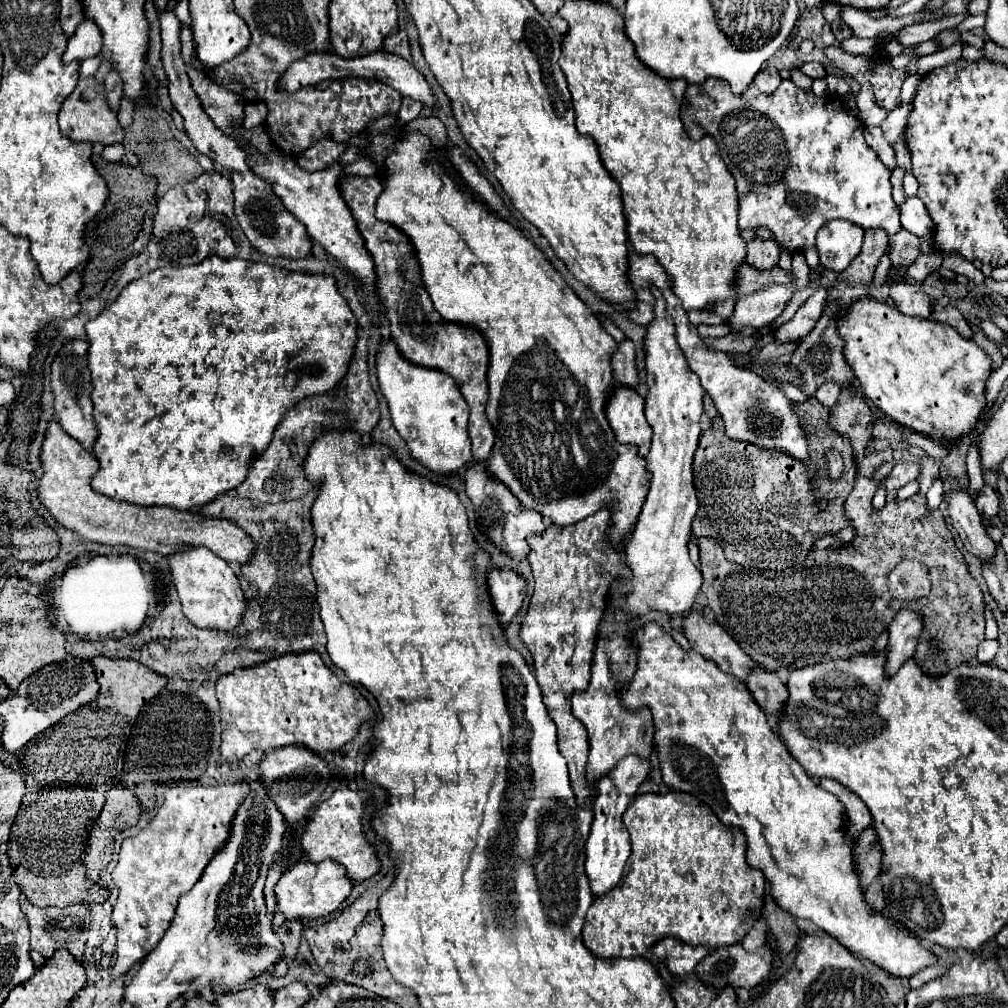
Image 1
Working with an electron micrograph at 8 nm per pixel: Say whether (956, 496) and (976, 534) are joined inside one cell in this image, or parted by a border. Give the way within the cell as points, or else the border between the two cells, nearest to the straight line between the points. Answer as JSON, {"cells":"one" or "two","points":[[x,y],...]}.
{"cells":"one","points":[[957,515],[972,530]]}

